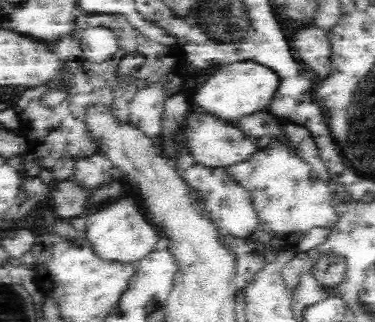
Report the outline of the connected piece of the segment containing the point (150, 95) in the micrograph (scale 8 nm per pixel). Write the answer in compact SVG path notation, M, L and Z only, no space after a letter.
M160 84L140 90L129 103L129 122L144 130L153 139L159 139L163 130L162 115L166 94Z

